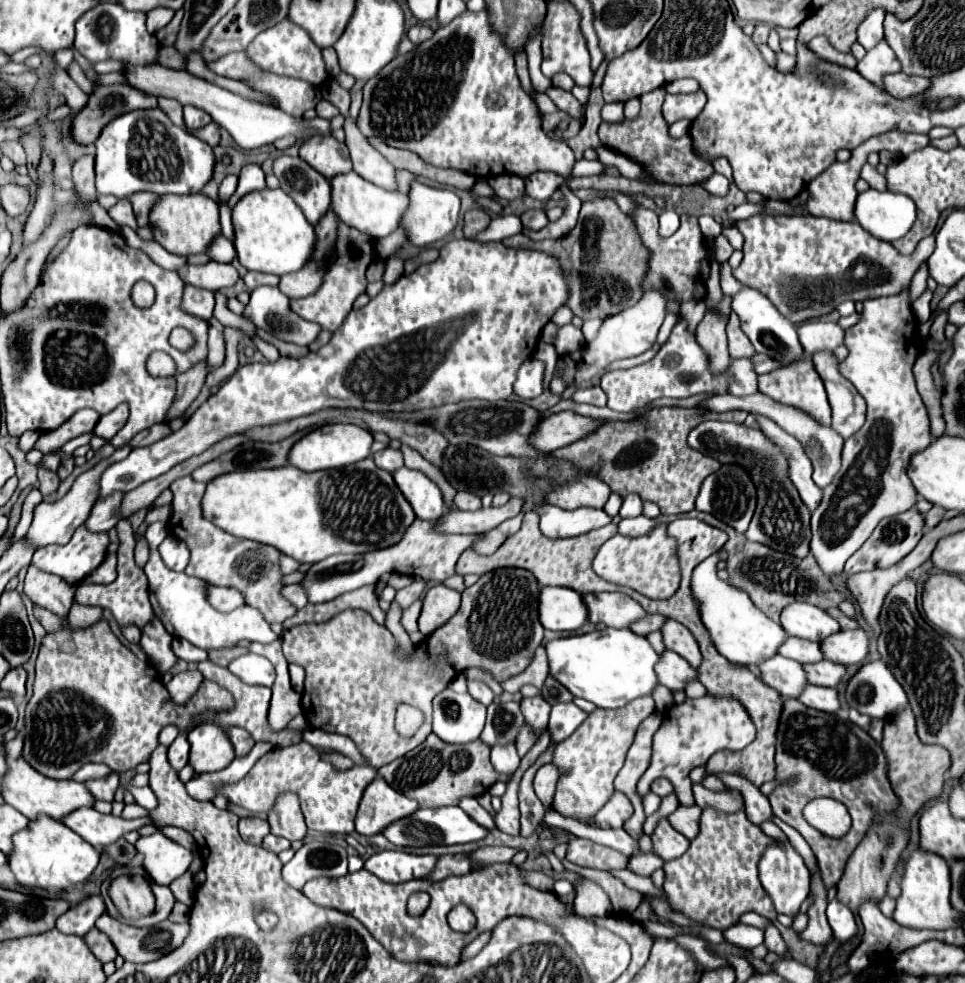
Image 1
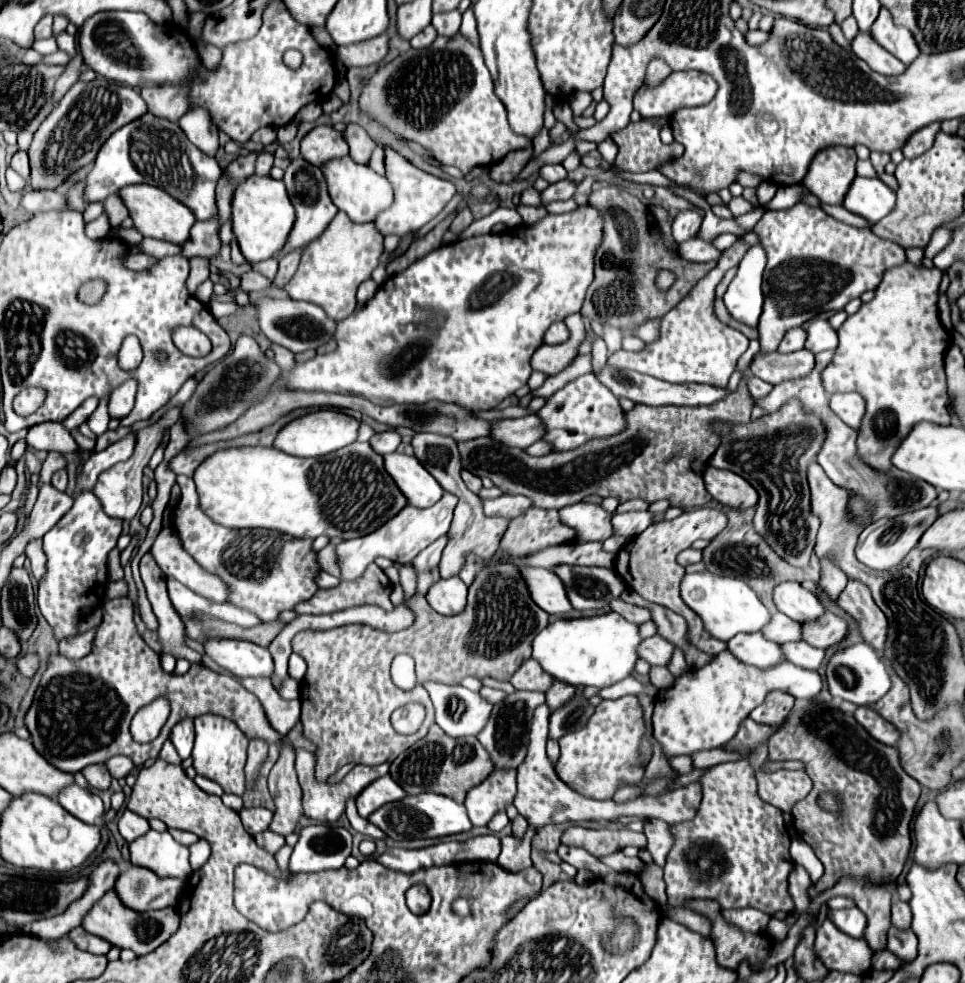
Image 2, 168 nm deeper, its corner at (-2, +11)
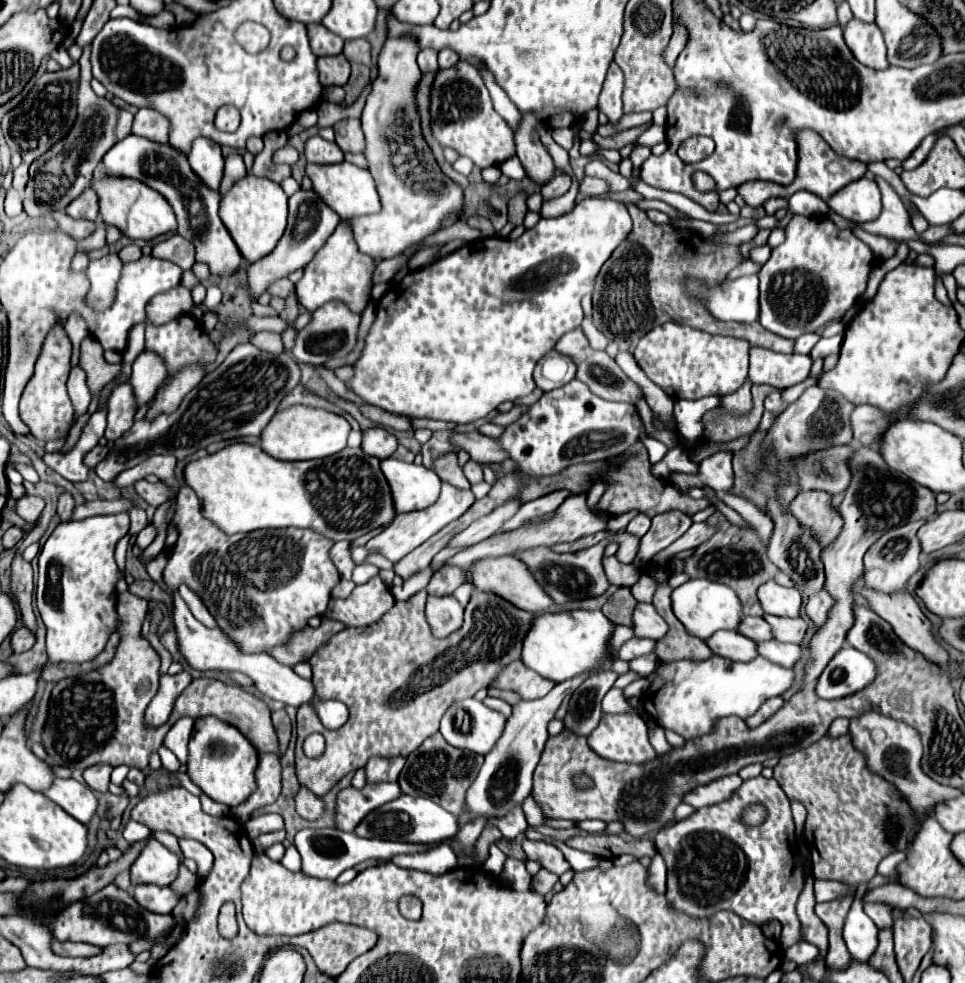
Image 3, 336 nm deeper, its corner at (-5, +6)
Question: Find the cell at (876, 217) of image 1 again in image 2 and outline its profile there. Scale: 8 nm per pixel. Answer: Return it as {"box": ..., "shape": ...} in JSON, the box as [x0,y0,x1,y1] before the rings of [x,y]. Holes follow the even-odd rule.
{"box":[842,176,896,224],"shape":[[[856,176],[842,200],[842,206],[848,212],[876,224],[886,214],[890,214],[890,210],[894,210],[896,194],[880,178]]]}

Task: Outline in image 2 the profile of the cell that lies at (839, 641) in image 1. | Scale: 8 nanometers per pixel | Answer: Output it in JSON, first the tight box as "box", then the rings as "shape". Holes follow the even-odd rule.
{"box":[802,614,846,648],"shape":[[[822,614],[818,620],[802,622],[802,640],[814,648],[828,648],[846,636],[846,622],[836,614]]]}

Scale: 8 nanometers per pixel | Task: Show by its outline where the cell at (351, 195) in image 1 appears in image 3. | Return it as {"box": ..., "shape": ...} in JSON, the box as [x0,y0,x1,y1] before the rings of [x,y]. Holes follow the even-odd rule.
{"box":[307,161,381,219],"shape":[[[343,161],[337,165],[307,165],[307,175],[313,181],[313,189],[341,219],[353,219],[381,211],[381,199],[377,195],[375,181],[367,169]]]}

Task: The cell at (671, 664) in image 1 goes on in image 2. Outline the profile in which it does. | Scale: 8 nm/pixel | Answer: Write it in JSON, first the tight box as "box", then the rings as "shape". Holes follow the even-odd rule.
{"box":[638,636,674,666],"shape":[[[650,636],[644,638],[638,644],[638,656],[646,658],[646,662],[650,664],[658,664],[658,666],[666,666],[670,656],[672,656],[674,646],[670,642],[666,642],[662,636]]]}

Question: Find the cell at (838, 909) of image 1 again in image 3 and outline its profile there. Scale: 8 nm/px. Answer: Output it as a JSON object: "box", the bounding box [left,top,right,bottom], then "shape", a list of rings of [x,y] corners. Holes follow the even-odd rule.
{"box":[843,899,877,961],"shape":[[[855,899],[845,919],[843,939],[853,959],[867,961],[877,947],[877,925],[865,915],[861,901]]]}

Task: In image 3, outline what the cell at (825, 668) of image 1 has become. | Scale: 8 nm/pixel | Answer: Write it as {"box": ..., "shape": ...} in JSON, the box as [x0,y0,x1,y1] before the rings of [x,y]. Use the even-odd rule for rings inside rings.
{"box":[757,641,803,667],"shape":[[[763,641],[757,643],[757,649],[761,651],[759,655],[781,665],[781,667],[793,667],[801,657],[803,657],[803,649],[801,645],[793,645],[793,643],[779,643],[779,641]]]}

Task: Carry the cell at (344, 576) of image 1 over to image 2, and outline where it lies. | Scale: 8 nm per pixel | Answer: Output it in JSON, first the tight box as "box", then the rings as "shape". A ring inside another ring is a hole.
{"box":[336,492,458,580],"shape":[[[444,492],[444,496],[434,506],[430,506],[426,510],[406,506],[406,508],[400,510],[400,514],[390,518],[390,522],[386,522],[382,528],[374,530],[372,534],[366,534],[364,538],[346,540],[346,542],[338,544],[336,552],[338,552],[338,564],[342,568],[342,580],[358,578],[366,570],[366,566],[370,562],[374,562],[376,556],[384,556],[384,558],[388,558],[388,560],[392,560],[396,564],[412,562],[420,550],[424,550],[430,542],[434,542],[436,538],[440,538],[442,534],[446,534],[450,530],[456,500],[458,498],[454,494]]]}

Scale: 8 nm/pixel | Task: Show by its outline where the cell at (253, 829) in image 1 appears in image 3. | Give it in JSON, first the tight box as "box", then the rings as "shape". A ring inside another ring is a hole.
{"box":[243,813,283,839],"shape":[[[273,813],[271,815],[257,815],[257,817],[251,817],[249,821],[245,821],[243,829],[249,839],[255,839],[257,835],[283,829],[283,819],[281,819],[281,815],[273,815]]]}

